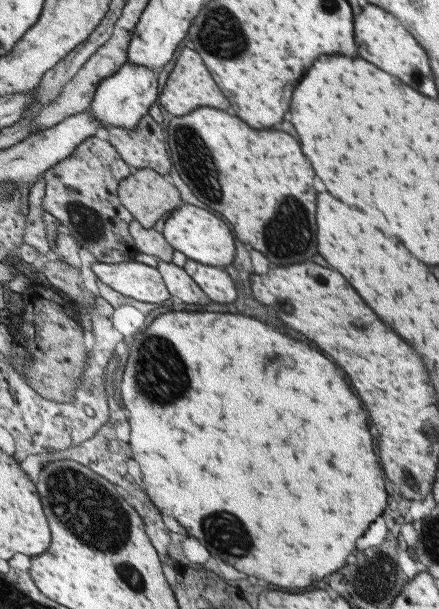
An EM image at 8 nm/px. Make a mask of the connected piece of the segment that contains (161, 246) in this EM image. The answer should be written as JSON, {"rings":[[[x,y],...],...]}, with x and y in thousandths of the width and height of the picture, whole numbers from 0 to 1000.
{"rings":[[[312,361],[298,365],[298,386],[308,392],[310,409],[321,415],[349,419],[371,429],[394,429],[394,412],[399,406],[380,396],[374,381],[362,383],[351,374],[330,374],[328,369]]]}

